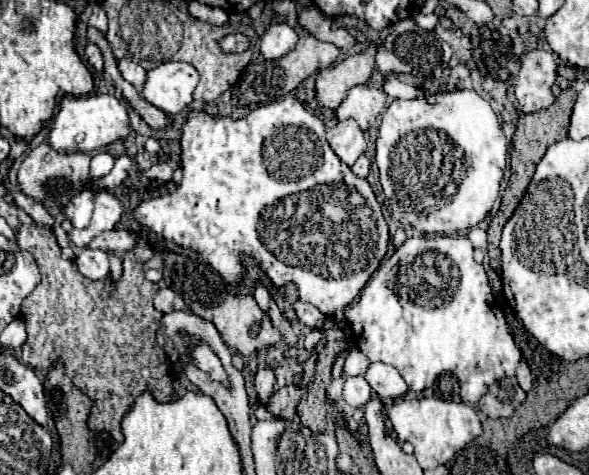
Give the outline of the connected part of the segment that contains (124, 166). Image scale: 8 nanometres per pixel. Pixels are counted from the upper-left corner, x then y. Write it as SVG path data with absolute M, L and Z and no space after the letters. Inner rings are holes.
M126 154L120 156L120 158L116 160L116 164L114 164L114 168L112 168L112 172L110 172L108 176L104 176L104 178L94 178L94 180L92 180L94 192L112 190L112 188L116 188L118 184L122 184L122 182L128 178L130 168L132 168L132 158L126 156Z

